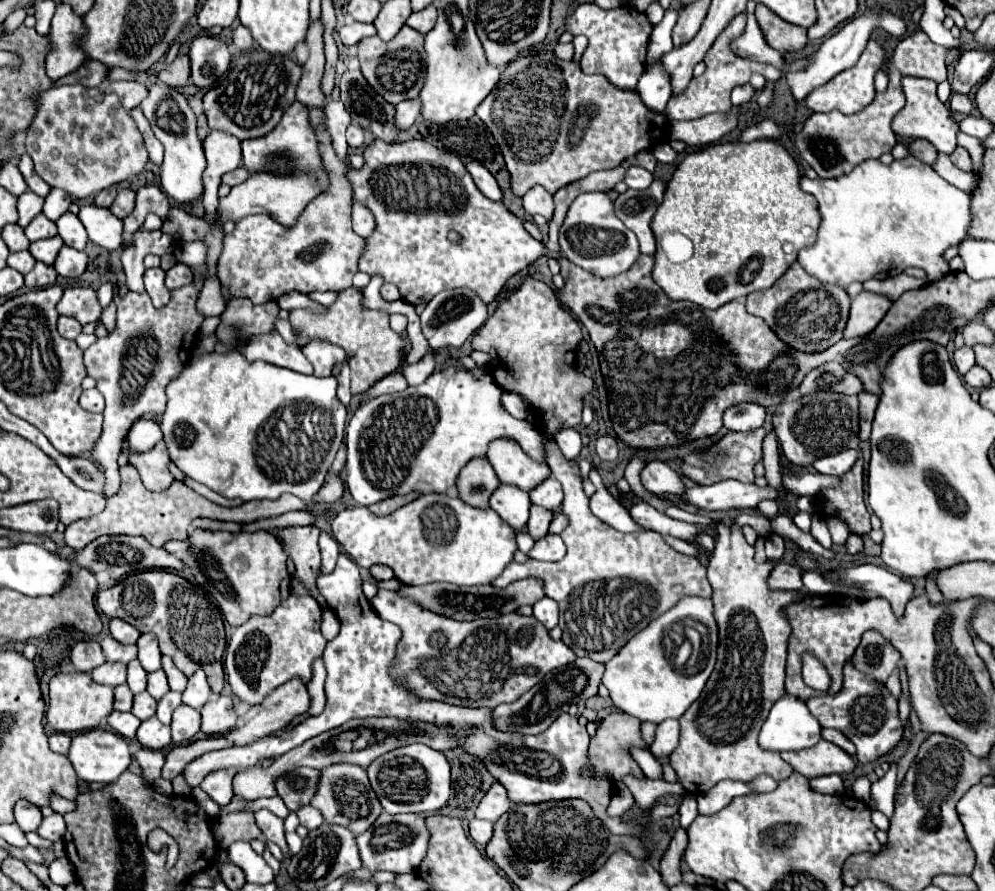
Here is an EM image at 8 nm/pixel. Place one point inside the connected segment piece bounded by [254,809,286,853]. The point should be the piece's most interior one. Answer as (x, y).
(272, 828)

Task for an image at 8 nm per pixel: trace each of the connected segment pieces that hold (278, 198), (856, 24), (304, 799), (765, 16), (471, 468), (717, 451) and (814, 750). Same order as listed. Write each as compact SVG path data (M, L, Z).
M260 171L258 175L250 175L244 183L232 187L228 197L220 199L220 219L238 221L252 213L266 213L280 225L292 227L292 223L296 223L298 215L304 211L310 199L320 193L322 189L318 187L318 179L314 179L314 175L266 175L266 171Z
M870 9L870 11L866 11L864 15L860 15L860 17L852 19L852 21L848 21L838 33L834 33L832 37L828 37L828 39L820 45L820 49L808 59L808 67L806 67L806 69L800 69L800 71L794 71L794 73L788 73L788 75L786 75L786 81L788 81L788 85L790 85L790 91L792 91L794 99L796 99L796 101L806 99L806 95L810 95L810 91L822 87L824 83L828 83L834 75L842 73L844 69L854 67L856 61L860 59L860 55L862 55L862 51L864 51L868 39L870 39L870 33L874 31L874 27L884 27L884 29L886 29L890 35L894 35L894 37L904 35L906 29L908 29L908 25L906 25L902 19L894 17L892 13L880 11L880 9Z
M298 767L286 775L276 779L276 793L282 797L290 811L298 811L298 807L308 805L318 787L318 769Z
M760 3L756 5L756 21L762 29L766 43L770 43L770 47L776 47L782 53L800 51L808 41L806 29L786 23L784 19L774 15L768 7L762 7Z
M478 457L478 459L472 459L470 463L466 463L466 467L462 467L456 485L460 491L460 499L464 503L486 509L488 499L500 485L500 481L498 481L490 461L486 457Z
M762 427L750 431L750 433L730 431L708 451L688 455L682 463L682 469L684 469L686 477L696 481L698 485L718 483L722 479L738 479L742 483L754 483L754 465L762 459L762 443L765 435L765 430Z
M818 741L810 749L802 751L790 751L782 753L782 759L792 765L792 769L808 779L832 775L832 773L850 773L854 769L854 759L842 751L840 747L834 747L830 741Z

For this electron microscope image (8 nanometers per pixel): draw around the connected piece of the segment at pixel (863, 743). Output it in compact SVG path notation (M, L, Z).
M852 659L844 663L842 691L836 695L812 697L806 701L806 705L822 727L842 731L856 745L856 757L860 757L858 761L862 765L868 765L878 757L888 755L904 739L904 725L898 717L898 701L890 695L884 685L876 683L874 677L858 671L852 665Z

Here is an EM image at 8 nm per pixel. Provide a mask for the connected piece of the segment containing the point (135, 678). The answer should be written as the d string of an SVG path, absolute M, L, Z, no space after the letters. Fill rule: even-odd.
M134 659L128 663L128 687L132 693L142 693L146 689L146 671L140 667L140 661Z

